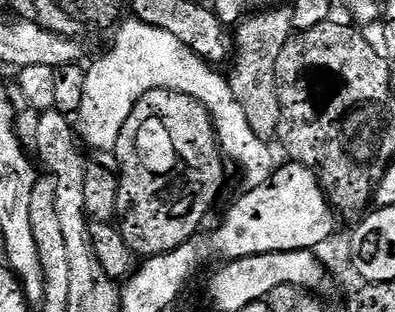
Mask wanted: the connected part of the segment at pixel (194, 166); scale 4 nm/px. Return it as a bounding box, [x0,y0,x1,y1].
[115,89,222,259]

